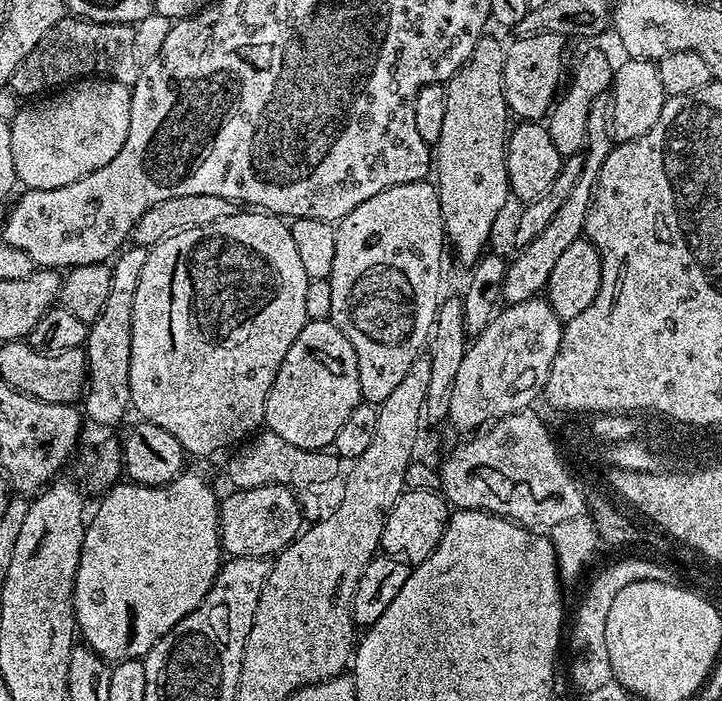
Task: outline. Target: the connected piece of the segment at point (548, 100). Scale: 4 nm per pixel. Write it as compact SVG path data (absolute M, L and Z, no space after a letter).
M543 32L533 36L522 36L513 41L512 45L510 43L507 45L504 53L504 97L508 103L508 111L513 117L520 116L516 118L524 122L543 121L549 115L561 87L560 71L564 68L565 37Z

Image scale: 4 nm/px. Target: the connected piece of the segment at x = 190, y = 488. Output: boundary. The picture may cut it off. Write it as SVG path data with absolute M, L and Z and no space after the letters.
M191 470L177 475L163 486L151 484L134 484L117 482L103 493L104 501L96 508L96 517L91 517L84 530L84 541L80 551L80 565L76 571L76 585L72 591L72 606L76 610L76 627L79 635L84 635L83 643L95 650L101 658L108 662L119 662L129 658L143 658L162 637L182 618L186 618L212 589L212 583L220 572L222 549L220 547L220 505L218 496L212 493L212 488L200 476L195 476Z

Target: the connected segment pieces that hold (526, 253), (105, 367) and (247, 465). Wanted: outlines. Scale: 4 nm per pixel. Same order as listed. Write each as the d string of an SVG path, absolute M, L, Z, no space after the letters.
M597 102L590 110L586 151L583 153L583 156L585 155L584 169L579 170L577 181L569 198L562 203L558 212L554 214L554 218L551 218L547 223L546 228L525 243L528 245L509 262L508 269L504 272L502 296L508 304L517 304L523 300L539 297L548 287L550 270L554 270L554 262L558 262L558 257L566 251L566 246L570 246L570 242L584 236L584 223L588 217L588 210L592 207L596 178L600 174L602 162L614 147L613 141L610 139L610 120L606 115L605 105L604 108L602 105L603 103Z
M128 246L115 257L111 265L112 281L110 282L110 294L106 294L106 302L98 314L96 320L91 321L88 338L86 341L86 359L88 362L88 378L86 391L82 397L82 412L96 424L116 424L125 419L125 412L130 407L132 391L128 385L130 374L131 352L131 312L134 306L134 290L138 286L138 278L142 272L142 266L146 264L149 249L144 246Z
M262 430L233 452L226 466L226 476L232 484L230 486L237 491L268 484L286 485L295 494L301 515L310 522L329 517L342 502L345 486L341 476L338 478L342 462L331 451L298 448L278 434Z

